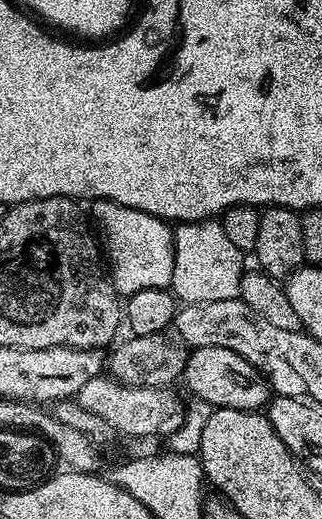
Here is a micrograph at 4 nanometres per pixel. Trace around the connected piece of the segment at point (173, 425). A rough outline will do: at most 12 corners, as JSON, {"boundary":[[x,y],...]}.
{"boundary":[[91,379],[75,399],[118,434],[162,437],[181,427],[173,389]]}

